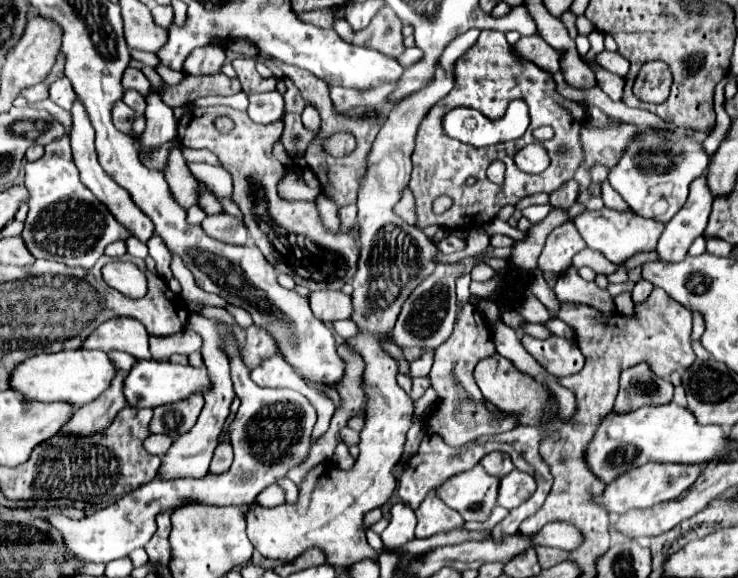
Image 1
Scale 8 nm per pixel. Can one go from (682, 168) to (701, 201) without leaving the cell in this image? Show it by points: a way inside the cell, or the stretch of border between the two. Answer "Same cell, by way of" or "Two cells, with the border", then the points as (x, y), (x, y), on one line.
Two cells, with the border (664, 223), (669, 222), (685, 205), (691, 182), (705, 174)

